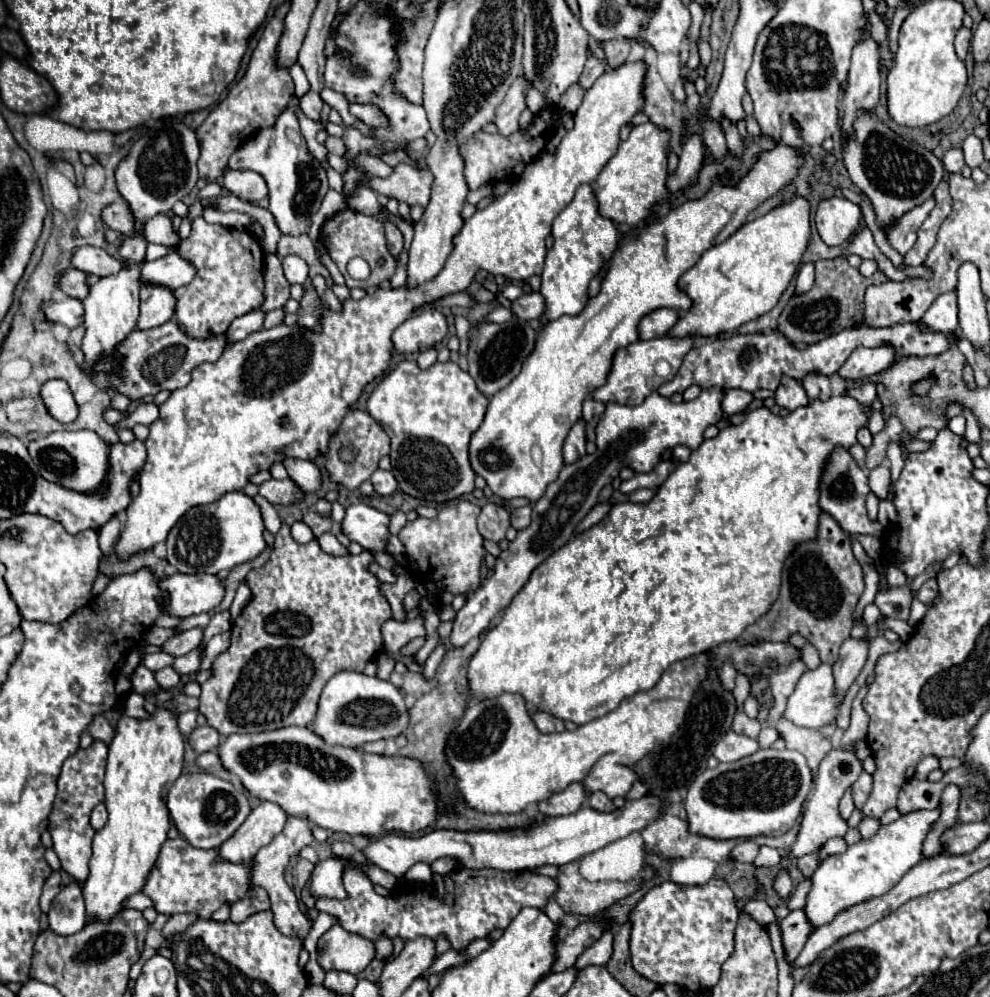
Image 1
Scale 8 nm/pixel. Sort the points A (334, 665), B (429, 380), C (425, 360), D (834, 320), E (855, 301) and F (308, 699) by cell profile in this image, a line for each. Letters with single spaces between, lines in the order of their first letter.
A F
B
C
D E

